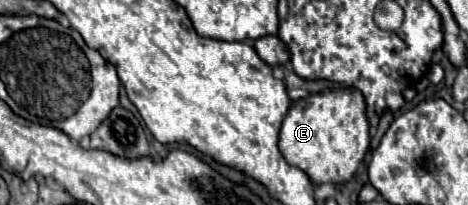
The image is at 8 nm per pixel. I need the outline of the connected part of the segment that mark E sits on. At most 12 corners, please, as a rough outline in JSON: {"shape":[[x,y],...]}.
{"shape":[[358,89],[290,105],[282,157],[316,185],[344,183],[368,145]]}

